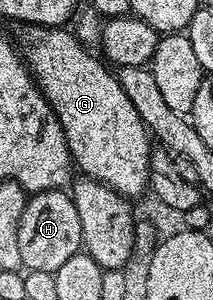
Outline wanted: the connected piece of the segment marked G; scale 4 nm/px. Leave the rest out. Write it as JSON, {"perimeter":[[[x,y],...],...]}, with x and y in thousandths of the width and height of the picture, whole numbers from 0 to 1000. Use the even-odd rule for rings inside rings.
{"perimeter":[[[103,80],[94,97],[108,200],[296,423],[347,553],[404,593],[493,613],[592,663],[685,640],[709,447],[596,330],[545,240],[385,150],[357,107],[319,110],[319,93]]]}

